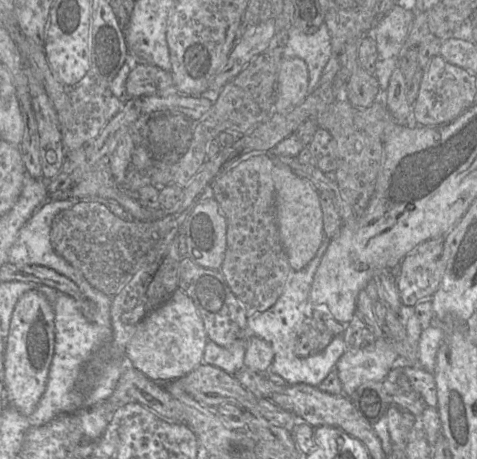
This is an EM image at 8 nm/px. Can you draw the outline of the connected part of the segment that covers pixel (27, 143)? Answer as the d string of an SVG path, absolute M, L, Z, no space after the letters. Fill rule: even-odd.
M30 99L30 104L21 105L21 115L23 119L23 136L19 144L19 150L22 156L22 161L25 167L25 171L27 175L30 175L33 178L41 178L42 170L41 170L40 156L39 156L37 123L33 114L31 99Z

